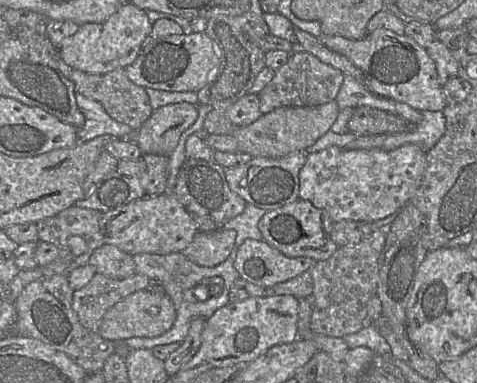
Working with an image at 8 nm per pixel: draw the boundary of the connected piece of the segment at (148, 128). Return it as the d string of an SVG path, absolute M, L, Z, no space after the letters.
M188 102L173 103L154 110L149 119L135 134L135 143L142 154L170 156L174 151L182 133L198 118L198 105Z

